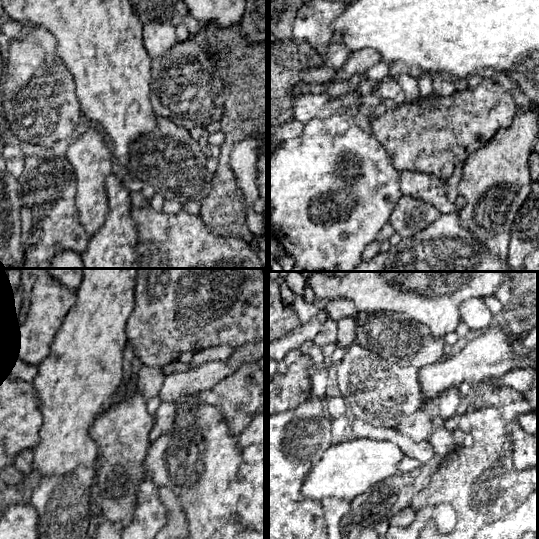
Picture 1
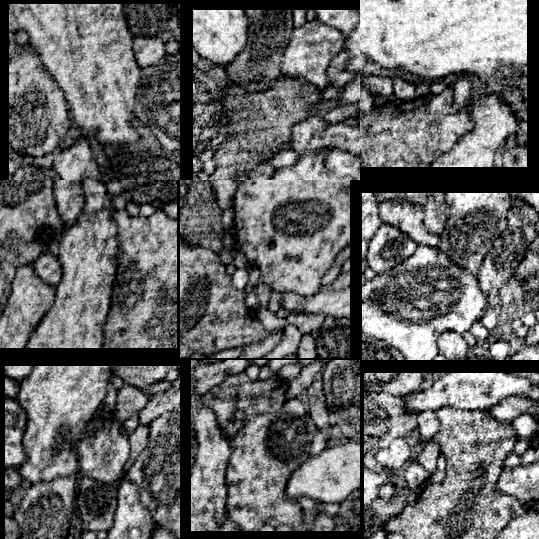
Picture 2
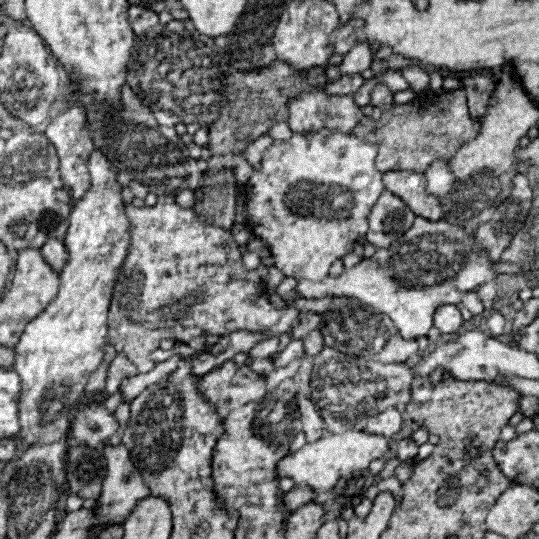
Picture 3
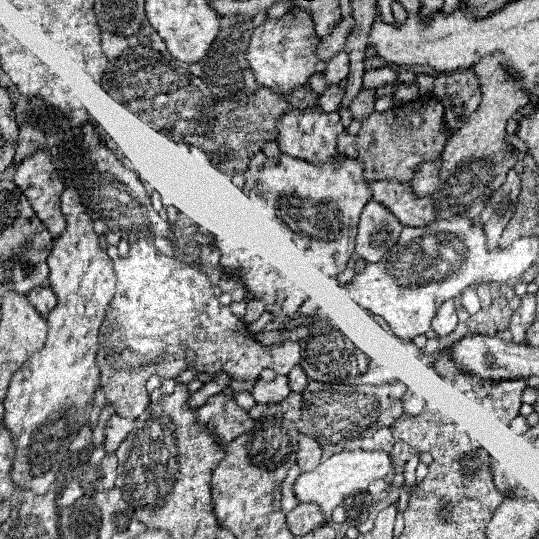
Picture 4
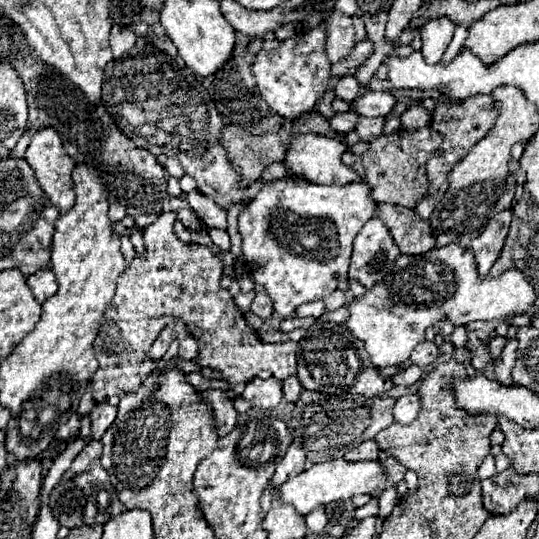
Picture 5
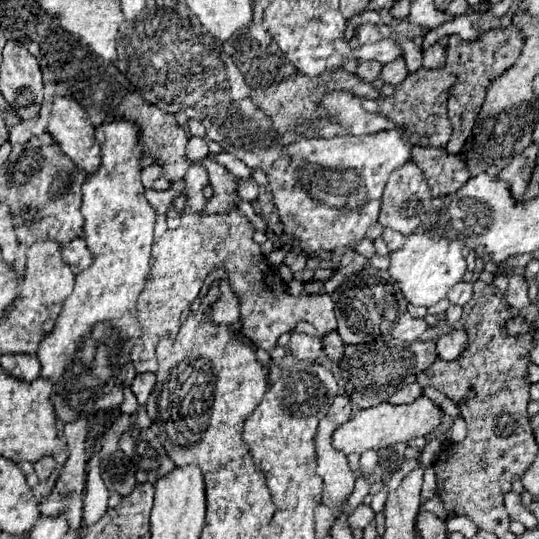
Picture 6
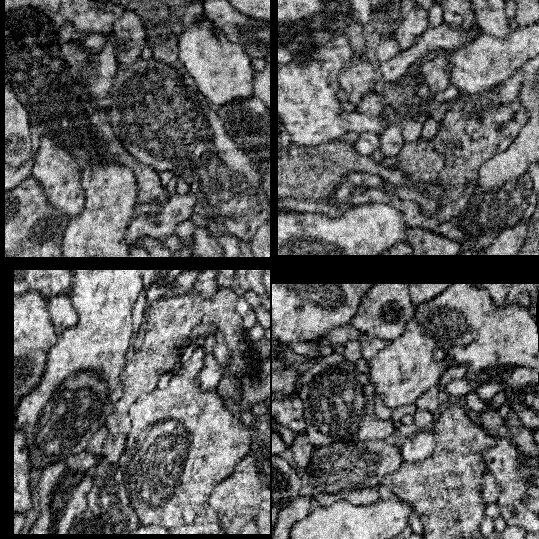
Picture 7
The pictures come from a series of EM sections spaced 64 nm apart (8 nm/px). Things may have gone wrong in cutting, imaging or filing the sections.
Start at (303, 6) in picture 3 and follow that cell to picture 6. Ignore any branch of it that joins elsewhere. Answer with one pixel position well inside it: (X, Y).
(308, 27)

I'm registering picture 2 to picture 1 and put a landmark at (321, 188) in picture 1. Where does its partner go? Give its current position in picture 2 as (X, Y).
(284, 202)

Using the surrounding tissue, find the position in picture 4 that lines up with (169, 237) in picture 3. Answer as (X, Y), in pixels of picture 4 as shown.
(141, 282)

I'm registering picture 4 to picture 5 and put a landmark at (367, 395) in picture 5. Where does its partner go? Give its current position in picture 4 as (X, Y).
(377, 385)

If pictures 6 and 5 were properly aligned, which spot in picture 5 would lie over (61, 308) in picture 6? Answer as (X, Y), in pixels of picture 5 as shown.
(25, 337)

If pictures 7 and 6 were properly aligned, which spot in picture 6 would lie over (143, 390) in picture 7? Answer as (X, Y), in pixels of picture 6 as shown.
(167, 327)

